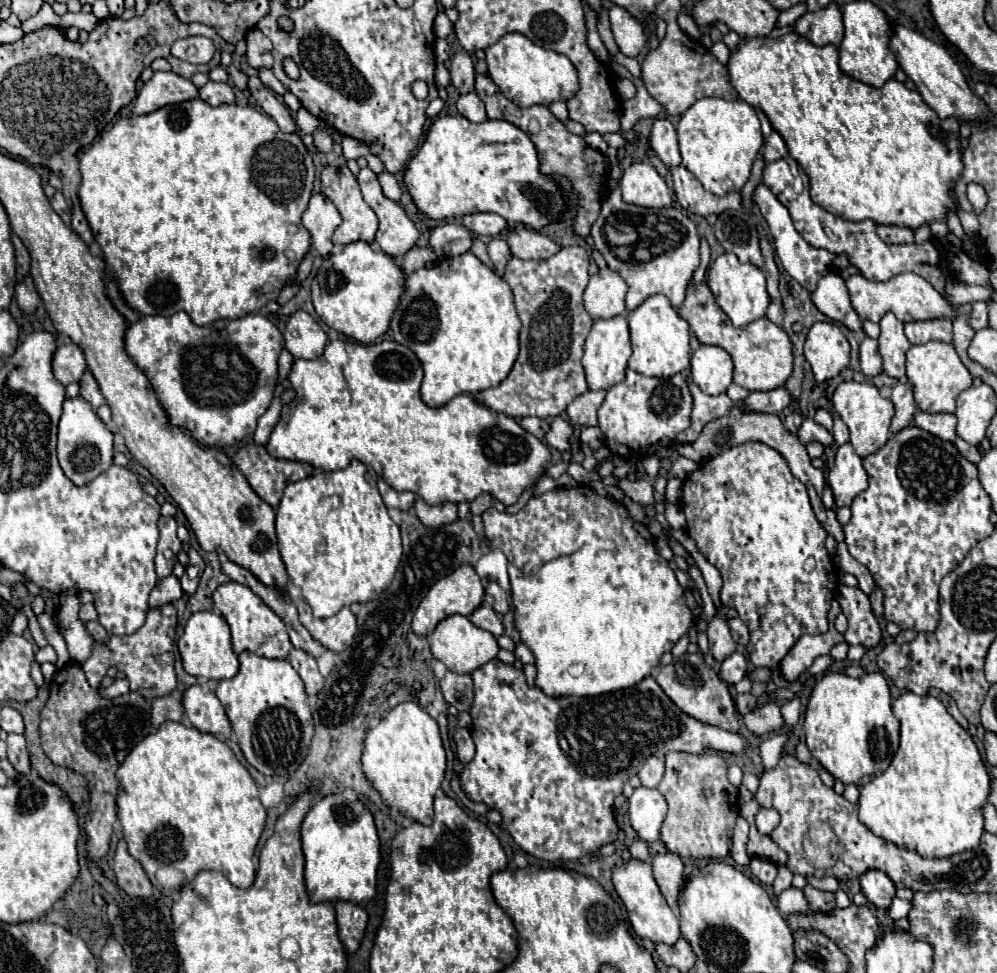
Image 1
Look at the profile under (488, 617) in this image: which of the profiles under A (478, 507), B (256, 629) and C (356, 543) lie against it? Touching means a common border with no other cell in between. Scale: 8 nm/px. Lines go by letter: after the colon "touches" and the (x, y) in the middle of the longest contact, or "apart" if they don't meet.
A: apart
B: apart
C: apart

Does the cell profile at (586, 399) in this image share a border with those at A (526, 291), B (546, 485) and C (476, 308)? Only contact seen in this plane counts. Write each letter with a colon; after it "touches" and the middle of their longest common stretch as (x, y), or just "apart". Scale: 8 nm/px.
A: touches (574, 399)
B: apart
C: apart

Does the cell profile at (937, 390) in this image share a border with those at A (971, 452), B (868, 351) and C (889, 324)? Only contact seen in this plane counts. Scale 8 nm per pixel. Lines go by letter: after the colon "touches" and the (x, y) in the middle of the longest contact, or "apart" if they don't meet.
A: apart
B: apart
C: touches (905, 362)

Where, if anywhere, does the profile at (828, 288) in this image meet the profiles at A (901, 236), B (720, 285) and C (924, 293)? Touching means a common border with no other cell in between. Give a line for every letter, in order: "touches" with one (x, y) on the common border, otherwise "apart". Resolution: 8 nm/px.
A: apart
B: apart
C: touches (850, 302)

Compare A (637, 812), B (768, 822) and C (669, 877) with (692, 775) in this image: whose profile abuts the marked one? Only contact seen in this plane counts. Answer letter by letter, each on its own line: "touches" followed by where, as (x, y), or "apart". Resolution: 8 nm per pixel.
A: touches (665, 814)
B: apart
C: touches (675, 853)

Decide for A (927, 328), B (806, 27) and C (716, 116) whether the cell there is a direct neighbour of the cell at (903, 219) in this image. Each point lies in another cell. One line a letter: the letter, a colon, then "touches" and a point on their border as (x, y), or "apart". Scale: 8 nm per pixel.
A: apart
B: touches (814, 43)
C: touches (748, 102)

